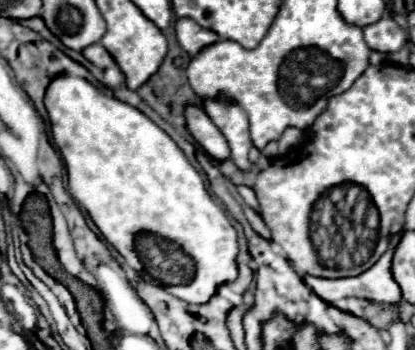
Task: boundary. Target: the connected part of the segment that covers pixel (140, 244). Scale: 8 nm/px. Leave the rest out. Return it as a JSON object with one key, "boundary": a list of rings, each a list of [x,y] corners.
{"boundary":[[[57,76],[51,80],[45,92],[45,108],[51,118],[53,142],[59,146],[67,166],[71,196],[89,212],[105,240],[119,250],[131,268],[141,274],[145,266],[145,270],[161,284],[183,284],[163,288],[189,304],[207,304],[217,294],[219,286],[237,280],[237,230],[229,222],[225,210],[209,196],[201,174],[189,164],[183,150],[151,118],[77,76]]]}

